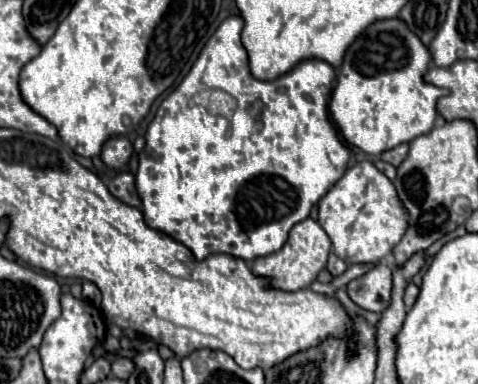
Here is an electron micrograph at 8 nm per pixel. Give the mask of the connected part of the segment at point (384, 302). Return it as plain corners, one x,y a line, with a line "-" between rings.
377,264
373,270
347,284
349,298
363,310
381,314
387,310
393,292
393,272
385,264

